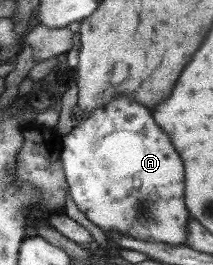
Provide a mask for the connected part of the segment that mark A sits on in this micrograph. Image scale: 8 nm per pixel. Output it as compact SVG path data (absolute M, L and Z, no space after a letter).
M115 97L65 135L64 173L68 188L79 210L109 234L117 231L142 242L161 242L184 246L187 237L187 210L183 200L183 160L173 148L169 136L157 126L151 112L131 100Z

